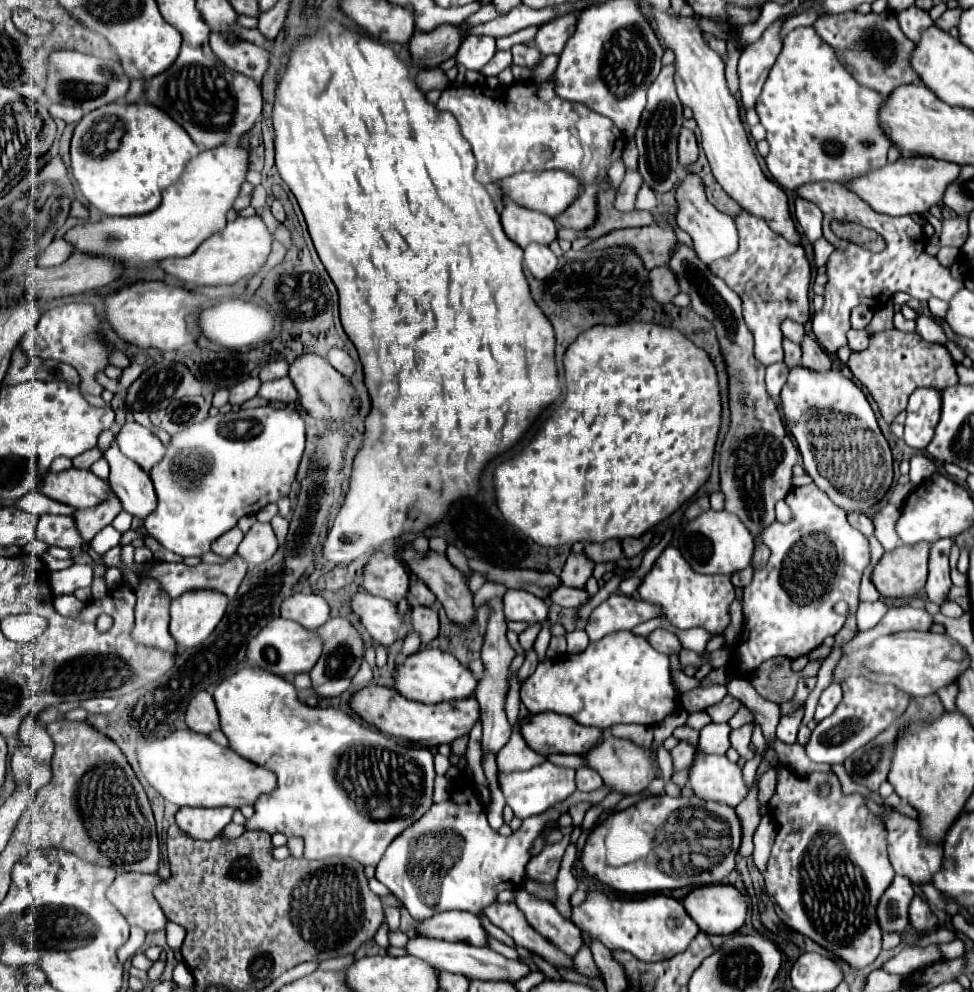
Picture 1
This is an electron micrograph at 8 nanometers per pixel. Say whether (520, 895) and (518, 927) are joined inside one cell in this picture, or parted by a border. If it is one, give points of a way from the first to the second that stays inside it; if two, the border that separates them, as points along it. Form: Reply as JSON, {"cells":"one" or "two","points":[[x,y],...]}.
{"cells":"two","points":[[515,902],[515,905],[523,912],[527,923],[539,935],[547,939],[561,953],[572,958]]}

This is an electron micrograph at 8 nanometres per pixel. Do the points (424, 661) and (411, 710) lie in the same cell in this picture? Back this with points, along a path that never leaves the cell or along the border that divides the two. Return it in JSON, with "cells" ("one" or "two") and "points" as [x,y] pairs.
{"cells":"two","points":[[394,688],[400,691],[407,699],[426,704],[463,700],[475,696]]}

